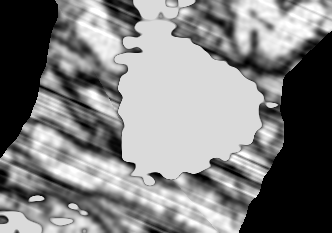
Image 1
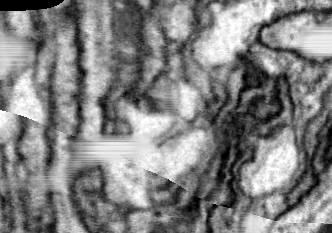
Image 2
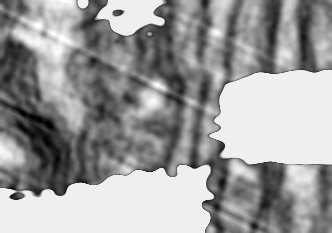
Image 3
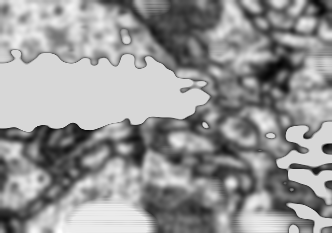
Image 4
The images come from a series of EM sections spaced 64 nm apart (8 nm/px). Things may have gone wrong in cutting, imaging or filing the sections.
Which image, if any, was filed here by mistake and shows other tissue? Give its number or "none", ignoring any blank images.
4

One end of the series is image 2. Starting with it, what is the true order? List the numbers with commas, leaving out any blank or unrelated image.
2, 1, 3

